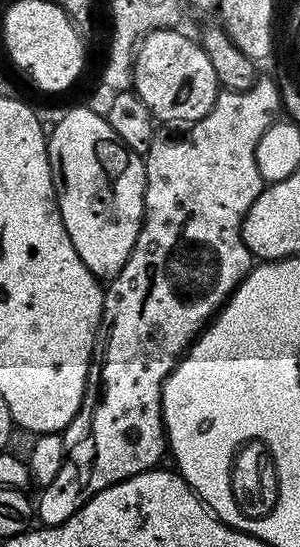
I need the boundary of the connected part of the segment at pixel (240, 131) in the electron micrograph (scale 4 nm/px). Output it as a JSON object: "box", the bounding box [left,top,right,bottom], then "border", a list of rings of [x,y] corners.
{"box":[36,78,282,527],"border":[[[259,78],[253,87],[247,91],[227,91],[219,90],[216,101],[212,109],[203,119],[198,119],[189,124],[187,133],[183,139],[162,139],[155,138],[153,145],[147,149],[144,156],[146,164],[146,214],[142,220],[142,228],[138,234],[136,245],[120,273],[109,280],[102,296],[102,321],[98,328],[98,338],[96,340],[96,354],[90,364],[89,382],[98,390],[98,396],[94,399],[94,404],[83,405],[78,410],[76,417],[67,425],[64,432],[64,458],[59,475],[55,477],[47,487],[41,488],[42,496],[36,499],[36,519],[43,527],[55,527],[72,513],[81,509],[88,500],[96,493],[116,485],[133,475],[139,475],[145,471],[153,471],[159,466],[158,463],[168,451],[166,442],[166,426],[162,420],[162,387],[166,384],[166,379],[174,372],[174,366],[182,360],[191,343],[206,330],[208,324],[214,316],[222,310],[222,304],[230,298],[230,294],[241,285],[252,266],[252,256],[250,250],[244,245],[242,240],[242,222],[256,197],[264,186],[264,180],[260,177],[260,169],[256,165],[256,145],[260,137],[264,137],[266,130],[271,127],[279,118],[280,108],[282,107],[282,96],[277,82],[273,83],[270,79]]]}

